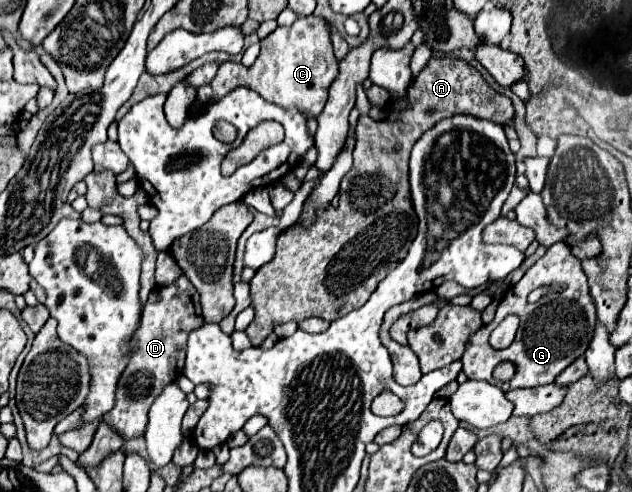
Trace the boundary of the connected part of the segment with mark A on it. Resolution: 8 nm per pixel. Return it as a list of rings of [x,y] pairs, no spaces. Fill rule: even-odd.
[[[431,58],[429,64],[425,66],[425,70],[411,82],[411,86],[409,86],[407,90],[409,101],[407,114],[403,112],[397,120],[395,120],[395,118],[387,118],[385,122],[373,122],[371,116],[361,116],[361,118],[359,118],[357,132],[355,132],[355,134],[357,134],[357,142],[355,142],[355,148],[353,148],[353,168],[351,172],[363,173],[365,176],[355,176],[355,174],[351,176],[351,174],[347,174],[347,190],[341,190],[341,204],[339,204],[337,208],[333,208],[331,204],[329,204],[327,208],[323,208],[323,212],[319,212],[319,216],[315,216],[315,224],[311,224],[311,228],[299,228],[299,224],[295,224],[295,226],[283,230],[283,232],[279,234],[279,240],[277,240],[275,258],[273,258],[269,264],[261,266],[261,268],[255,272],[255,276],[251,278],[251,282],[249,282],[249,286],[251,286],[251,298],[253,298],[251,306],[255,308],[255,320],[247,326],[245,332],[247,332],[249,340],[253,342],[253,346],[259,346],[259,344],[267,338],[267,334],[273,332],[273,326],[275,326],[277,322],[289,322],[289,320],[301,322],[301,320],[305,320],[305,318],[309,318],[309,316],[317,316],[317,318],[323,318],[323,320],[327,320],[327,322],[333,322],[333,320],[341,318],[343,314],[349,314],[351,310],[361,308],[361,306],[369,300],[369,296],[375,292],[377,284],[403,260],[403,256],[407,254],[407,250],[409,250],[409,246],[411,246],[411,240],[415,240],[415,232],[417,232],[417,216],[415,216],[415,210],[413,210],[413,204],[411,204],[409,180],[407,180],[407,178],[409,178],[409,176],[407,176],[407,170],[409,170],[409,166],[407,166],[407,164],[409,164],[409,152],[411,152],[415,140],[417,140],[427,128],[431,128],[437,120],[445,118],[445,116],[453,116],[453,114],[457,114],[457,112],[471,114],[471,116],[477,116],[477,118],[487,118],[487,120],[493,120],[493,122],[497,122],[497,124],[509,124],[509,120],[513,118],[511,100],[509,100],[507,96],[495,92],[495,90],[483,80],[483,76],[481,76],[481,88],[479,88],[479,76],[481,76],[481,74],[479,74],[473,66],[469,66],[465,60],[457,60],[457,58]],[[369,175],[371,175],[371,202],[369,202],[369,196],[367,196],[367,194],[369,194]],[[363,178],[365,178],[365,184],[367,184],[367,190],[365,190],[365,192],[363,192]]]

